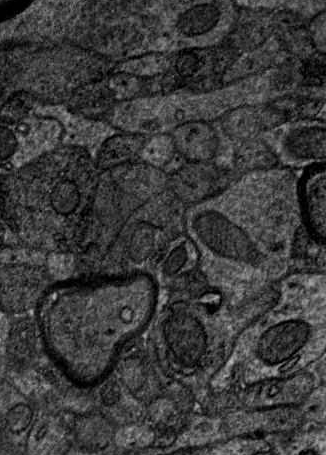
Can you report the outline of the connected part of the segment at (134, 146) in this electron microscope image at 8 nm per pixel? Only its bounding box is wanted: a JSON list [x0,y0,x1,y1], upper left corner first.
[98,133,146,170]

